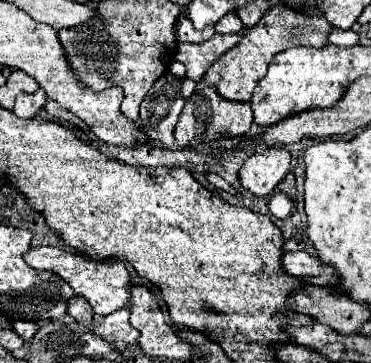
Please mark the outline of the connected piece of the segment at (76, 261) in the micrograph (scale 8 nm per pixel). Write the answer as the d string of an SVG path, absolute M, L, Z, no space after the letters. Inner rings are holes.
M36 247L30 249L24 255L26 263L36 267L36 269L46 269L56 275L60 275L76 295L82 295L88 299L90 307L98 315L110 315L116 309L122 309L128 305L130 299L130 283L128 283L128 271L120 259L112 261L92 261L82 253L76 251L66 251L62 247Z

